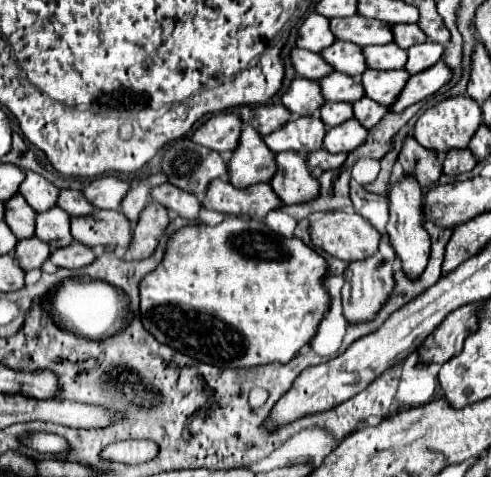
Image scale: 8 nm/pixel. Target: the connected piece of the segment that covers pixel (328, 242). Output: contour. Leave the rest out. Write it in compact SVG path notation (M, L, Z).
M332 211L324 219L312 221L310 235L312 235L312 241L316 247L320 247L326 253L330 253L332 257L338 257L344 261L362 261L362 259L374 255L378 251L380 241L384 239L384 235L378 229L374 229L370 225L370 221L366 221L362 215L344 213L344 211Z

